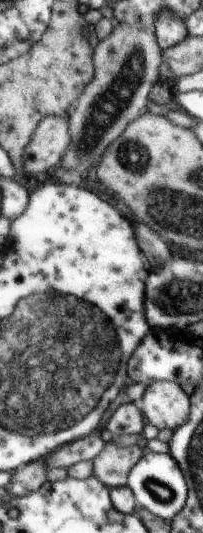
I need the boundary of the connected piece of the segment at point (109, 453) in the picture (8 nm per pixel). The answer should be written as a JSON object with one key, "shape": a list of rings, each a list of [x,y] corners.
{"shape":[[[106,438],[103,450],[92,460],[93,476],[109,488],[127,485],[130,470],[143,456],[142,449],[141,443],[123,448]]]}

